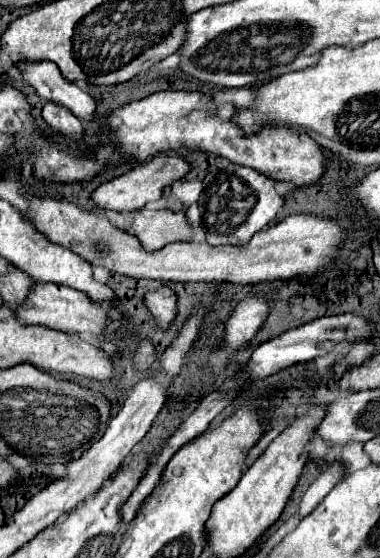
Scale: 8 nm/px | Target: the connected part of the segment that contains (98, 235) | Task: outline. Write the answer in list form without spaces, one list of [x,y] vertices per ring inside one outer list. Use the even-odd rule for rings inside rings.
[[[30,197],[24,217],[32,225],[36,225],[36,229],[48,241],[68,247],[70,251],[74,251],[76,255],[86,259],[90,265],[100,265],[112,273],[120,273],[120,275],[128,275],[128,277],[136,277],[136,279],[158,279],[162,283],[168,283],[168,281],[220,281],[220,283],[228,281],[228,283],[250,285],[250,283],[260,283],[260,281],[274,281],[274,279],[288,279],[294,275],[316,273],[318,269],[322,269],[324,265],[330,263],[332,253],[336,251],[336,247],[342,241],[342,231],[340,231],[338,223],[334,223],[332,219],[322,219],[322,217],[314,217],[314,215],[290,215],[282,223],[272,225],[266,231],[258,231],[246,245],[240,245],[240,247],[236,247],[236,245],[212,247],[208,243],[186,241],[186,243],[170,243],[170,245],[150,253],[140,245],[138,239],[134,239],[134,235],[126,233],[124,229],[114,227],[108,221],[108,217],[104,215],[104,211],[100,211],[100,209],[84,211],[78,205],[68,203],[68,201],[58,201],[58,199],[50,199],[50,197]]]

